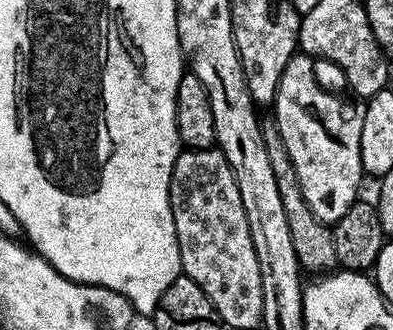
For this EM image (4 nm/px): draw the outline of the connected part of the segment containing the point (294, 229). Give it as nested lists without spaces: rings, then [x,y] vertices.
[[[270,121],[263,122],[262,136],[268,151],[268,162],[272,165],[272,177],[276,177],[276,190],[280,193],[281,204],[284,205],[288,233],[292,233],[292,249],[296,249],[299,268],[306,273],[333,272],[338,267],[333,230],[327,224],[321,223],[316,213],[312,213],[312,209],[308,209],[308,201],[304,201],[304,193],[300,193],[300,185],[296,181],[296,169],[292,169],[292,157],[288,157],[288,149],[284,149],[284,141],[277,126]]]

